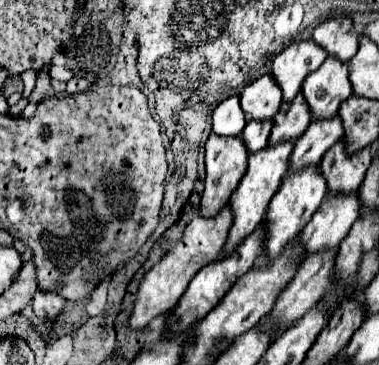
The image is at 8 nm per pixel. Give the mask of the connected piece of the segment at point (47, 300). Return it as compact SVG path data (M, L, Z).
M38 291L32 301L32 309L34 309L36 317L40 317L42 321L56 321L60 311L64 309L64 303L66 303L66 299L62 299L56 293Z

